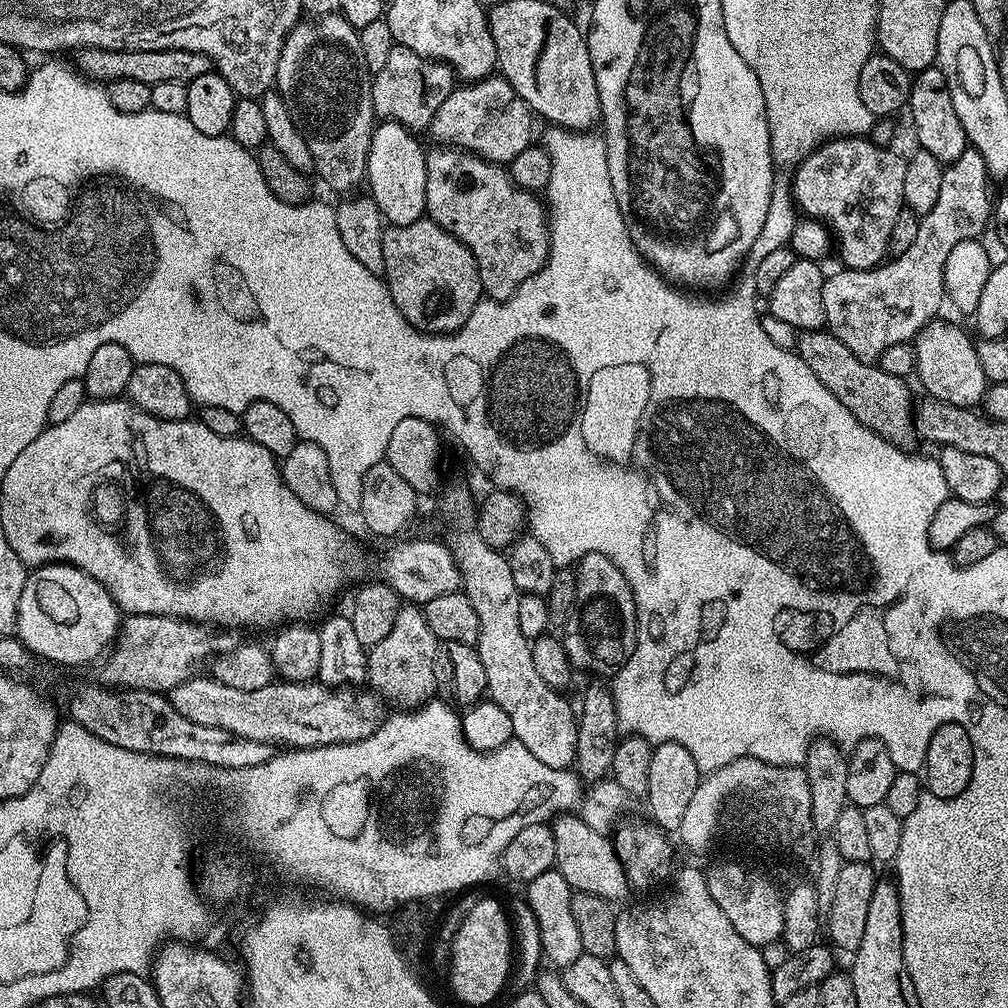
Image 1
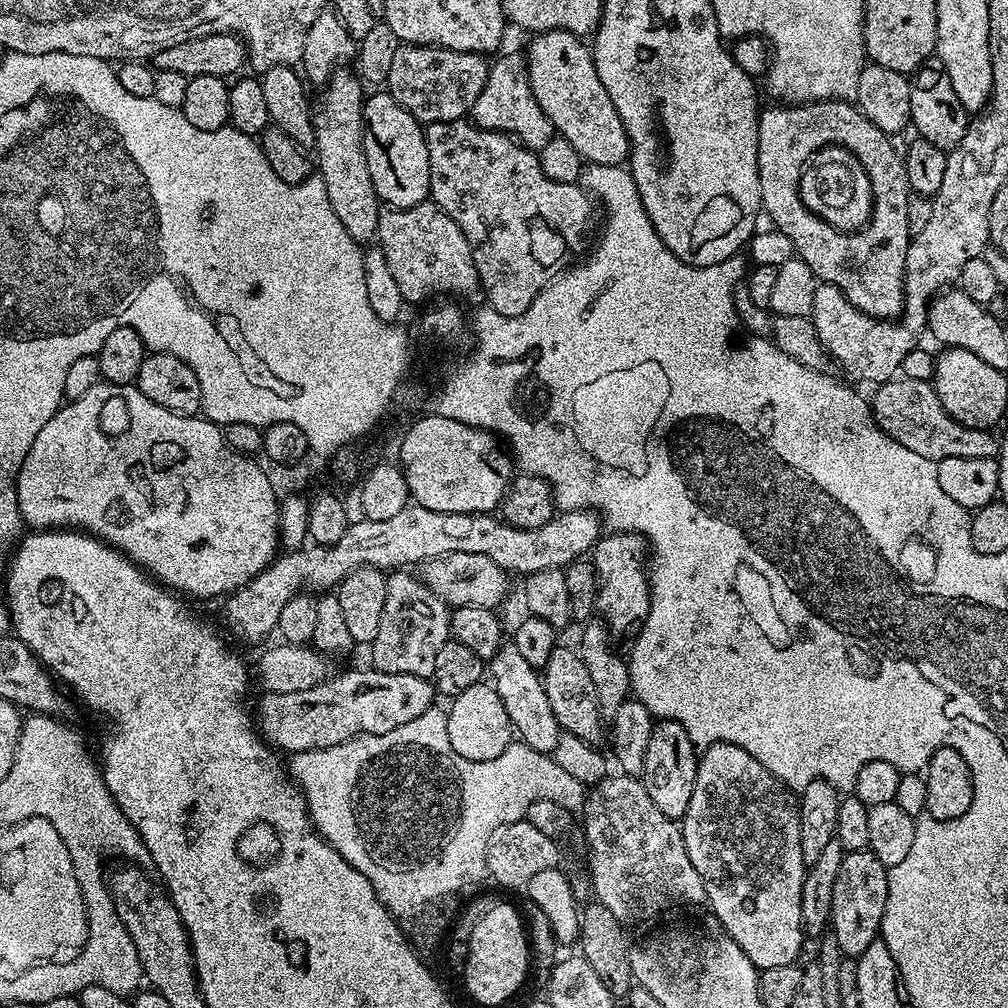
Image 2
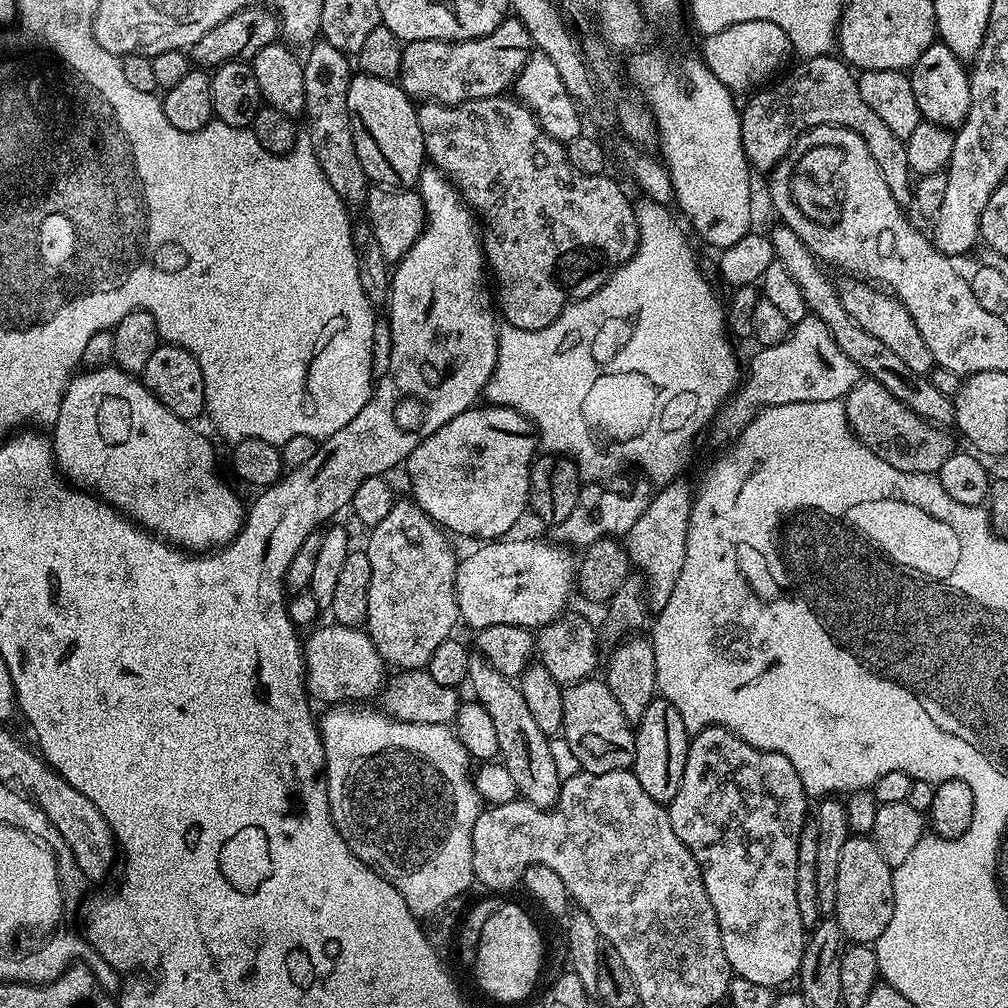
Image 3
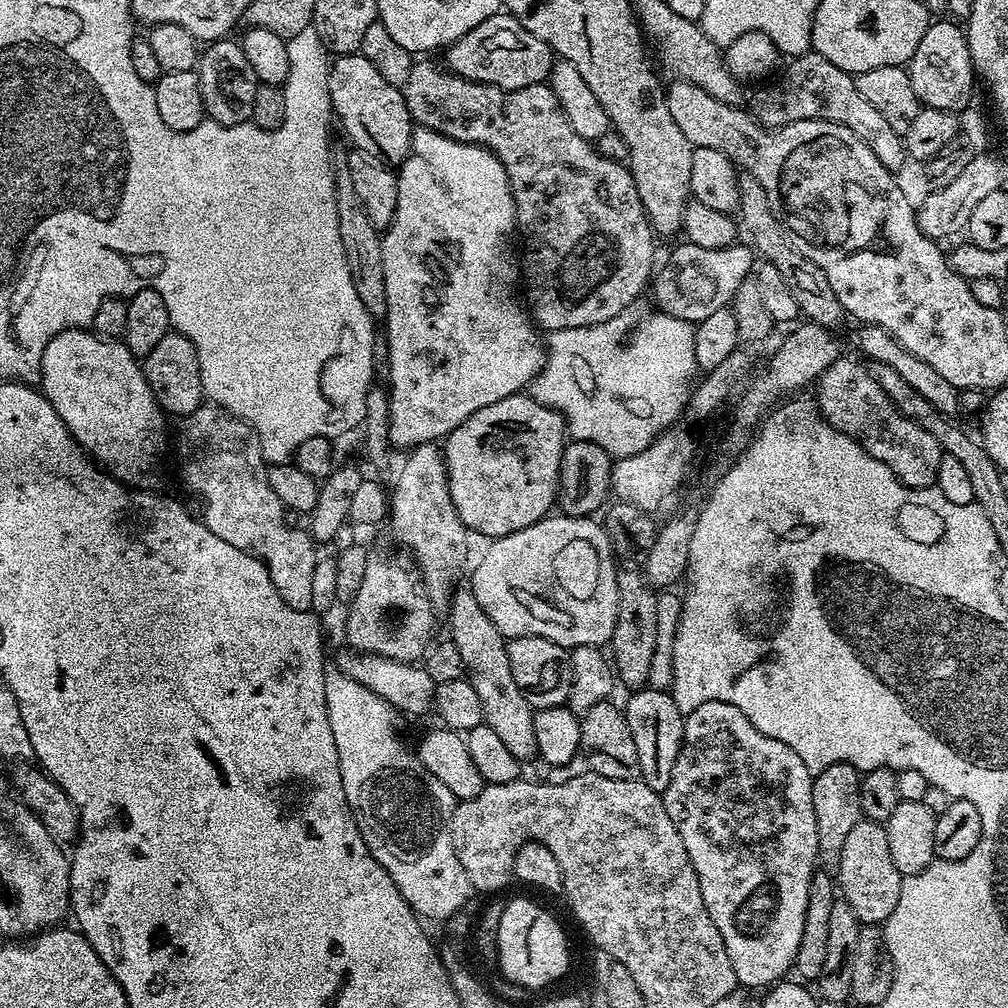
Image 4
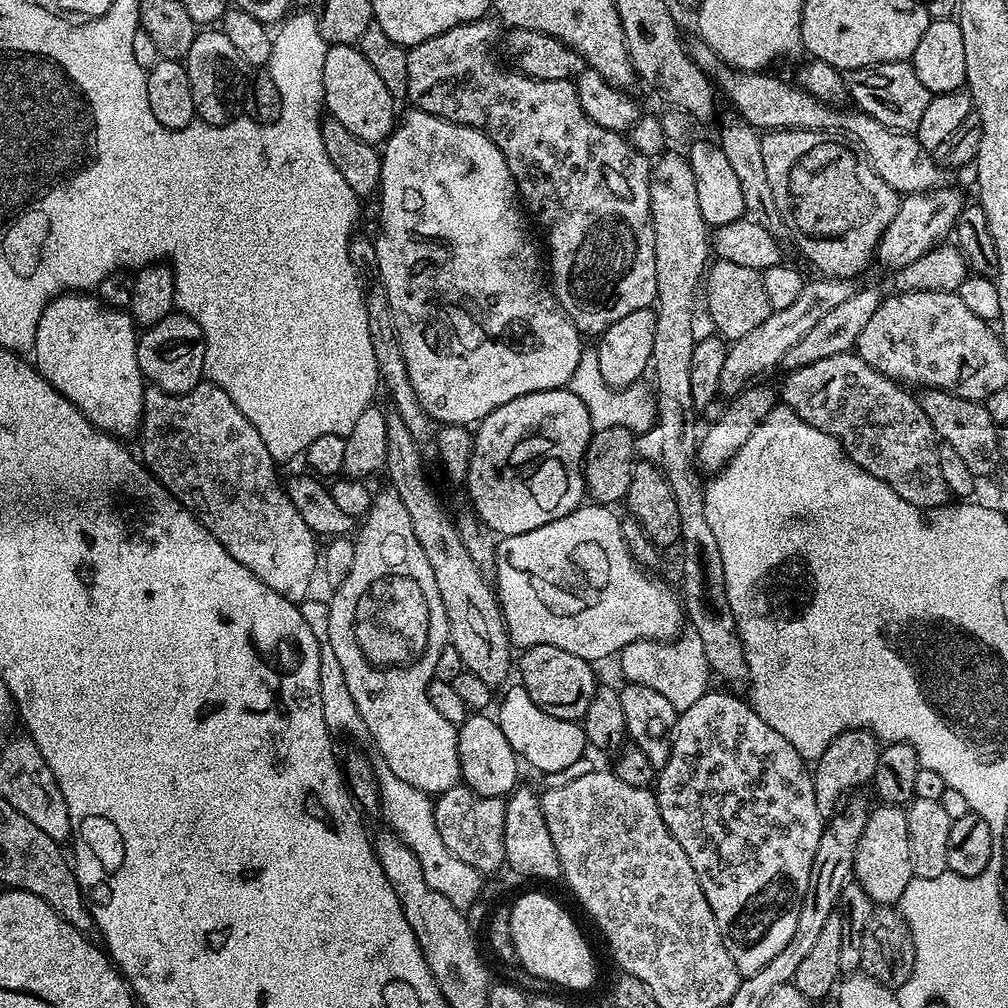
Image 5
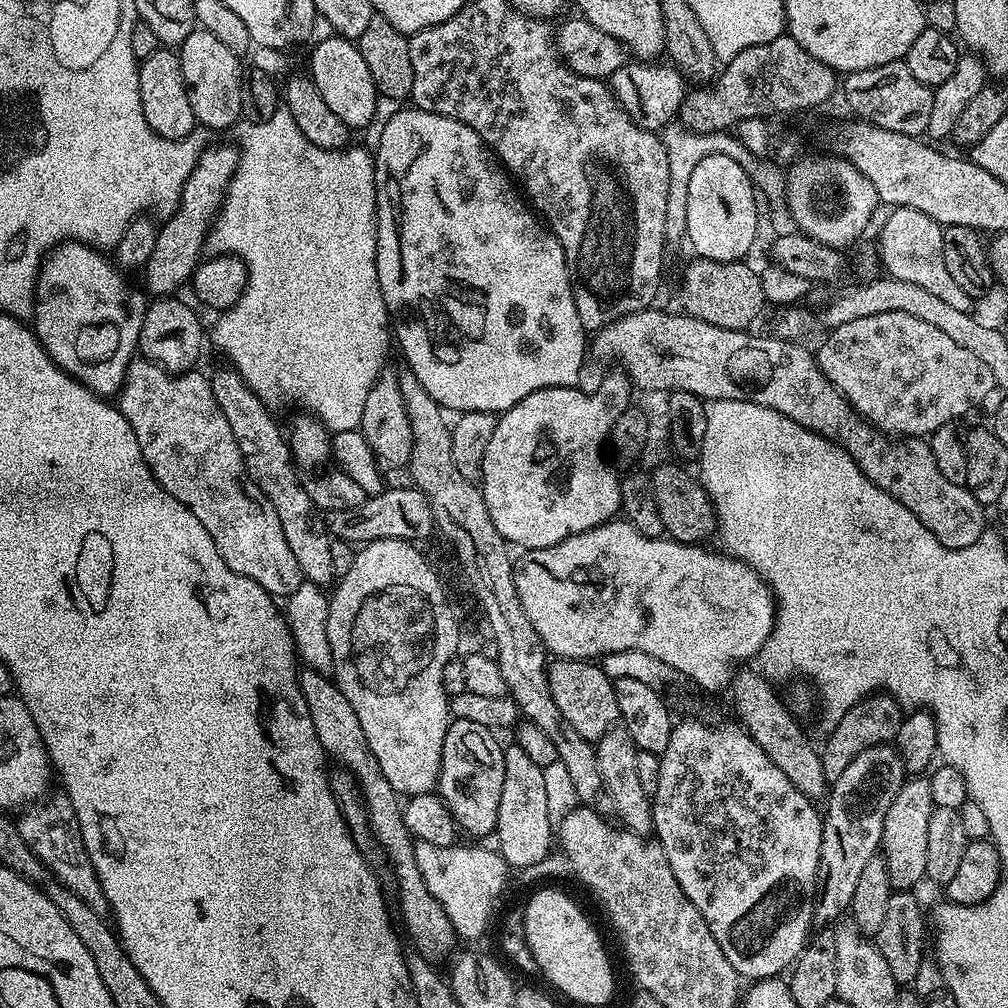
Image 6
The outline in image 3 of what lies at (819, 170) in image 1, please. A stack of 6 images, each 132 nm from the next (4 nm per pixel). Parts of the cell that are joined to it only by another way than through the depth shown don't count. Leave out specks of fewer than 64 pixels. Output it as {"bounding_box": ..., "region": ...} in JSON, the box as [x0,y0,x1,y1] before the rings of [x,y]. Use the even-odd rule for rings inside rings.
{"bounding_box":[740,54,934,376],"region":[[[836,54],[810,56],[799,63],[789,76],[781,75],[771,86],[753,91],[747,97],[748,105],[743,105],[740,129],[749,165],[755,171],[757,168],[764,174],[771,173],[802,133],[818,126],[849,128],[860,135],[866,146],[870,146],[870,154],[874,154],[874,162],[878,162],[878,170],[882,170],[882,178],[886,178],[894,202],[901,206],[911,205],[914,174],[910,162],[906,162],[905,141],[887,129],[882,118],[866,106],[862,94],[858,94],[857,73]],[[844,278],[844,281],[838,284],[838,291],[842,298],[842,306],[846,306],[846,314],[850,314],[850,318],[854,318],[854,322],[858,322],[858,326],[862,326],[866,334],[874,334],[874,338],[883,342],[893,354],[898,354],[898,358],[902,358],[902,362],[906,362],[910,370],[923,376],[931,373],[934,361],[930,350],[926,342],[922,342],[922,334],[918,334],[914,318],[910,318],[906,306],[902,306],[897,296],[883,287],[859,278]]]}

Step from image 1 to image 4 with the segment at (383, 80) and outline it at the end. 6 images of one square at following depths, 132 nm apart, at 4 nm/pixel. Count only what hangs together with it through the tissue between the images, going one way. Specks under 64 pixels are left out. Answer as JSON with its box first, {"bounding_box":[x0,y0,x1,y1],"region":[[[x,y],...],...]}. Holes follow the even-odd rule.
{"bounding_box":[443,10,554,92],"region":[[[504,10],[486,18],[486,22],[478,22],[474,30],[462,34],[462,38],[448,45],[443,56],[447,71],[454,75],[479,84],[505,88],[507,92],[545,83],[554,63],[552,48],[546,46],[542,38],[534,38],[526,26],[522,26],[515,16],[508,15]]]}

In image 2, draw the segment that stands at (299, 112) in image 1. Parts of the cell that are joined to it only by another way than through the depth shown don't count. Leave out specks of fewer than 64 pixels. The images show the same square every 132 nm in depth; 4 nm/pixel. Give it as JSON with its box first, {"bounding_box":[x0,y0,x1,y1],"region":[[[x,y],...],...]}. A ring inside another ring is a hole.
{"bounding_box":[312,70,382,246],"region":[[[349,70],[333,74],[323,85],[320,101],[314,104],[312,125],[316,135],[314,164],[324,182],[326,198],[338,214],[338,222],[346,226],[346,234],[361,246],[368,246],[376,240],[378,218],[382,211],[382,201],[374,190],[370,178],[370,166],[366,166],[364,149],[364,101],[366,88],[359,75]]]}

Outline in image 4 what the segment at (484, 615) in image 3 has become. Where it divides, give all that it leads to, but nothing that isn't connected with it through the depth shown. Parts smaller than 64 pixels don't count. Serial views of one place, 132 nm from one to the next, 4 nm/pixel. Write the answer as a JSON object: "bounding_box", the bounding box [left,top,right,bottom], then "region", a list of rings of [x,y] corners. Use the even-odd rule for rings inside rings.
{"bounding_box":[470,514,618,650],"region":[[[549,514],[536,524],[526,526],[517,532],[511,532],[505,536],[497,536],[491,541],[492,544],[484,552],[484,557],[476,564],[476,569],[472,572],[472,583],[470,589],[474,598],[477,599],[478,606],[485,611],[486,617],[499,630],[505,638],[513,636],[537,636],[546,638],[558,646],[569,650],[578,646],[604,646],[609,643],[614,634],[614,622],[618,618],[618,582],[616,581],[616,569],[618,567],[617,557],[612,551],[612,543],[606,534],[603,523],[586,516],[566,516],[563,514]]]}

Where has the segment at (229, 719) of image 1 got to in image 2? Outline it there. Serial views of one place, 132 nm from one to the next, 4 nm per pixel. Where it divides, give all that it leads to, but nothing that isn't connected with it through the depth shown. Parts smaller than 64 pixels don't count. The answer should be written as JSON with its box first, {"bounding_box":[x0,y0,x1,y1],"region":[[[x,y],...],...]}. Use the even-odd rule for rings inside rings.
{"bounding_box":[254,666,438,753],"region":[[[371,666],[365,668],[365,672],[344,672],[341,676],[329,675],[321,684],[310,686],[308,690],[294,690],[290,694],[264,692],[256,712],[254,708],[255,727],[261,737],[281,753],[309,752],[338,746],[356,736],[381,736],[390,730],[398,730],[398,726],[414,722],[418,714],[424,714],[428,708],[433,707],[435,700],[432,699],[437,699],[438,693],[431,679],[414,674],[386,674],[376,671]]]}

